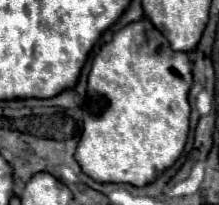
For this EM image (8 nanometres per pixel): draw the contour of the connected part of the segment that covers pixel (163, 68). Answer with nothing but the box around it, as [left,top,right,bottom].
[76,19,192,187]

